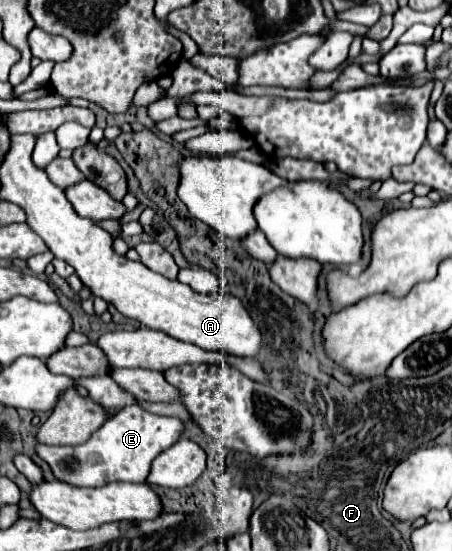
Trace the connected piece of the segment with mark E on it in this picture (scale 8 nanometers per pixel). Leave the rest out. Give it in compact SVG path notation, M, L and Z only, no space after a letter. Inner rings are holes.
M139 404L119 410L115 416L93 432L93 436L81 446L49 446L39 444L37 454L51 466L53 474L61 482L73 486L103 486L107 482L145 482L151 472L151 462L159 452L175 444L185 432L185 424L173 416L151 414Z

